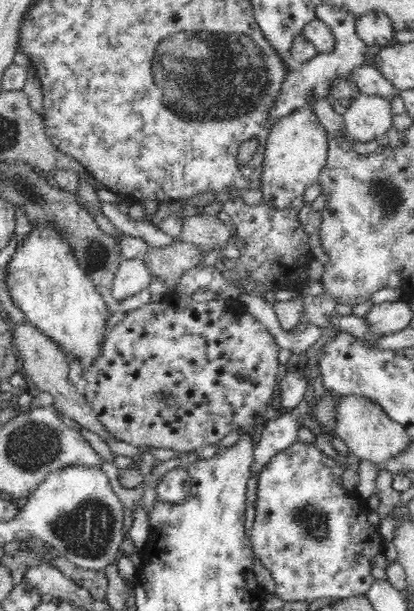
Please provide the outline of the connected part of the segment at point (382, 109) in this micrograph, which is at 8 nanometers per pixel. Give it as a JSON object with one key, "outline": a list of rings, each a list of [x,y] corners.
{"outline":[[[360,94],[350,103],[343,114],[346,123],[346,136],[354,142],[372,142],[372,140],[385,140],[386,132],[392,128],[391,102],[380,96]]]}

